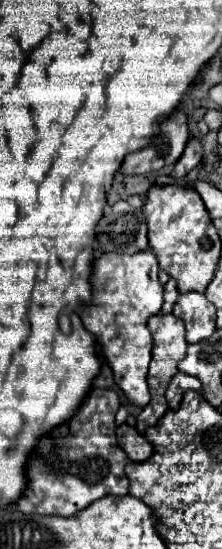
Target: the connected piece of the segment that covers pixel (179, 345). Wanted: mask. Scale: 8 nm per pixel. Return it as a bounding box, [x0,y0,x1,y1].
[137,314,187,434]

